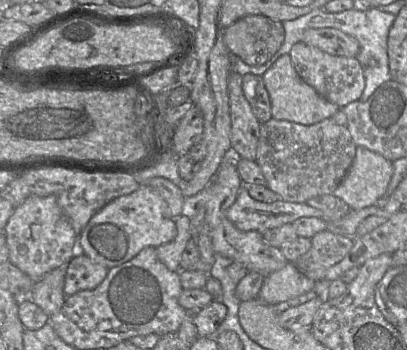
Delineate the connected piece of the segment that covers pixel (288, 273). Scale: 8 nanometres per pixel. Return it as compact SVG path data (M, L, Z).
M292 262L265 277L258 295L269 305L288 301L314 289L316 282L302 274Z

